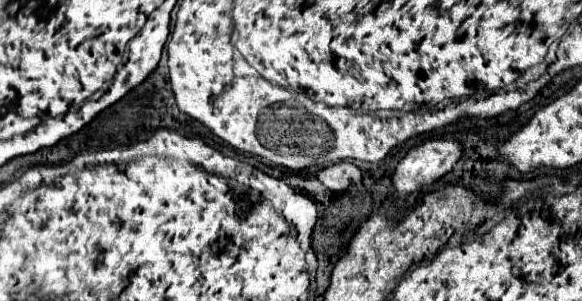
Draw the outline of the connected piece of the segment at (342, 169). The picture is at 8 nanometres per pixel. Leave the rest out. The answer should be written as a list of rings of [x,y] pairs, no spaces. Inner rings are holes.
[[[339,162],[339,164],[333,164],[333,166],[327,166],[327,168],[319,170],[317,178],[329,190],[343,192],[351,184],[359,184],[363,180],[363,172],[351,162]]]

